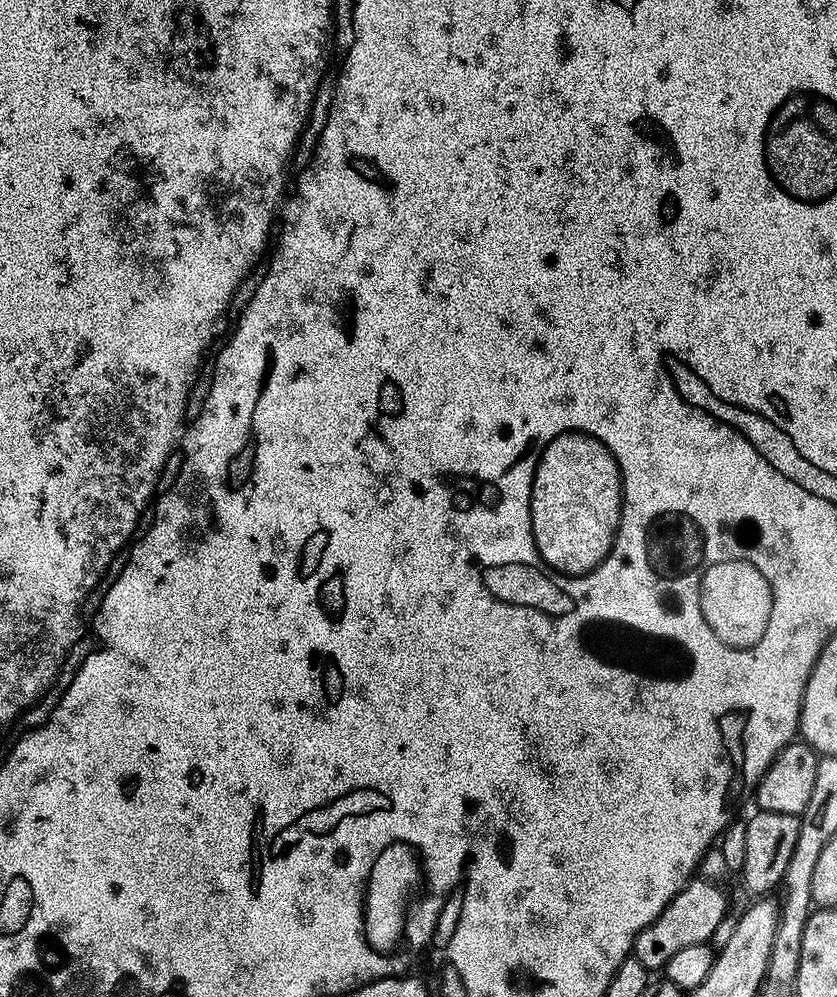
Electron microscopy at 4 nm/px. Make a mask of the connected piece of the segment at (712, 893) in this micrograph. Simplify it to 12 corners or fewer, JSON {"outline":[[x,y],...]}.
{"outline":[[693,878],[636,935],[634,955],[663,969],[711,941],[728,912],[719,883]]}

